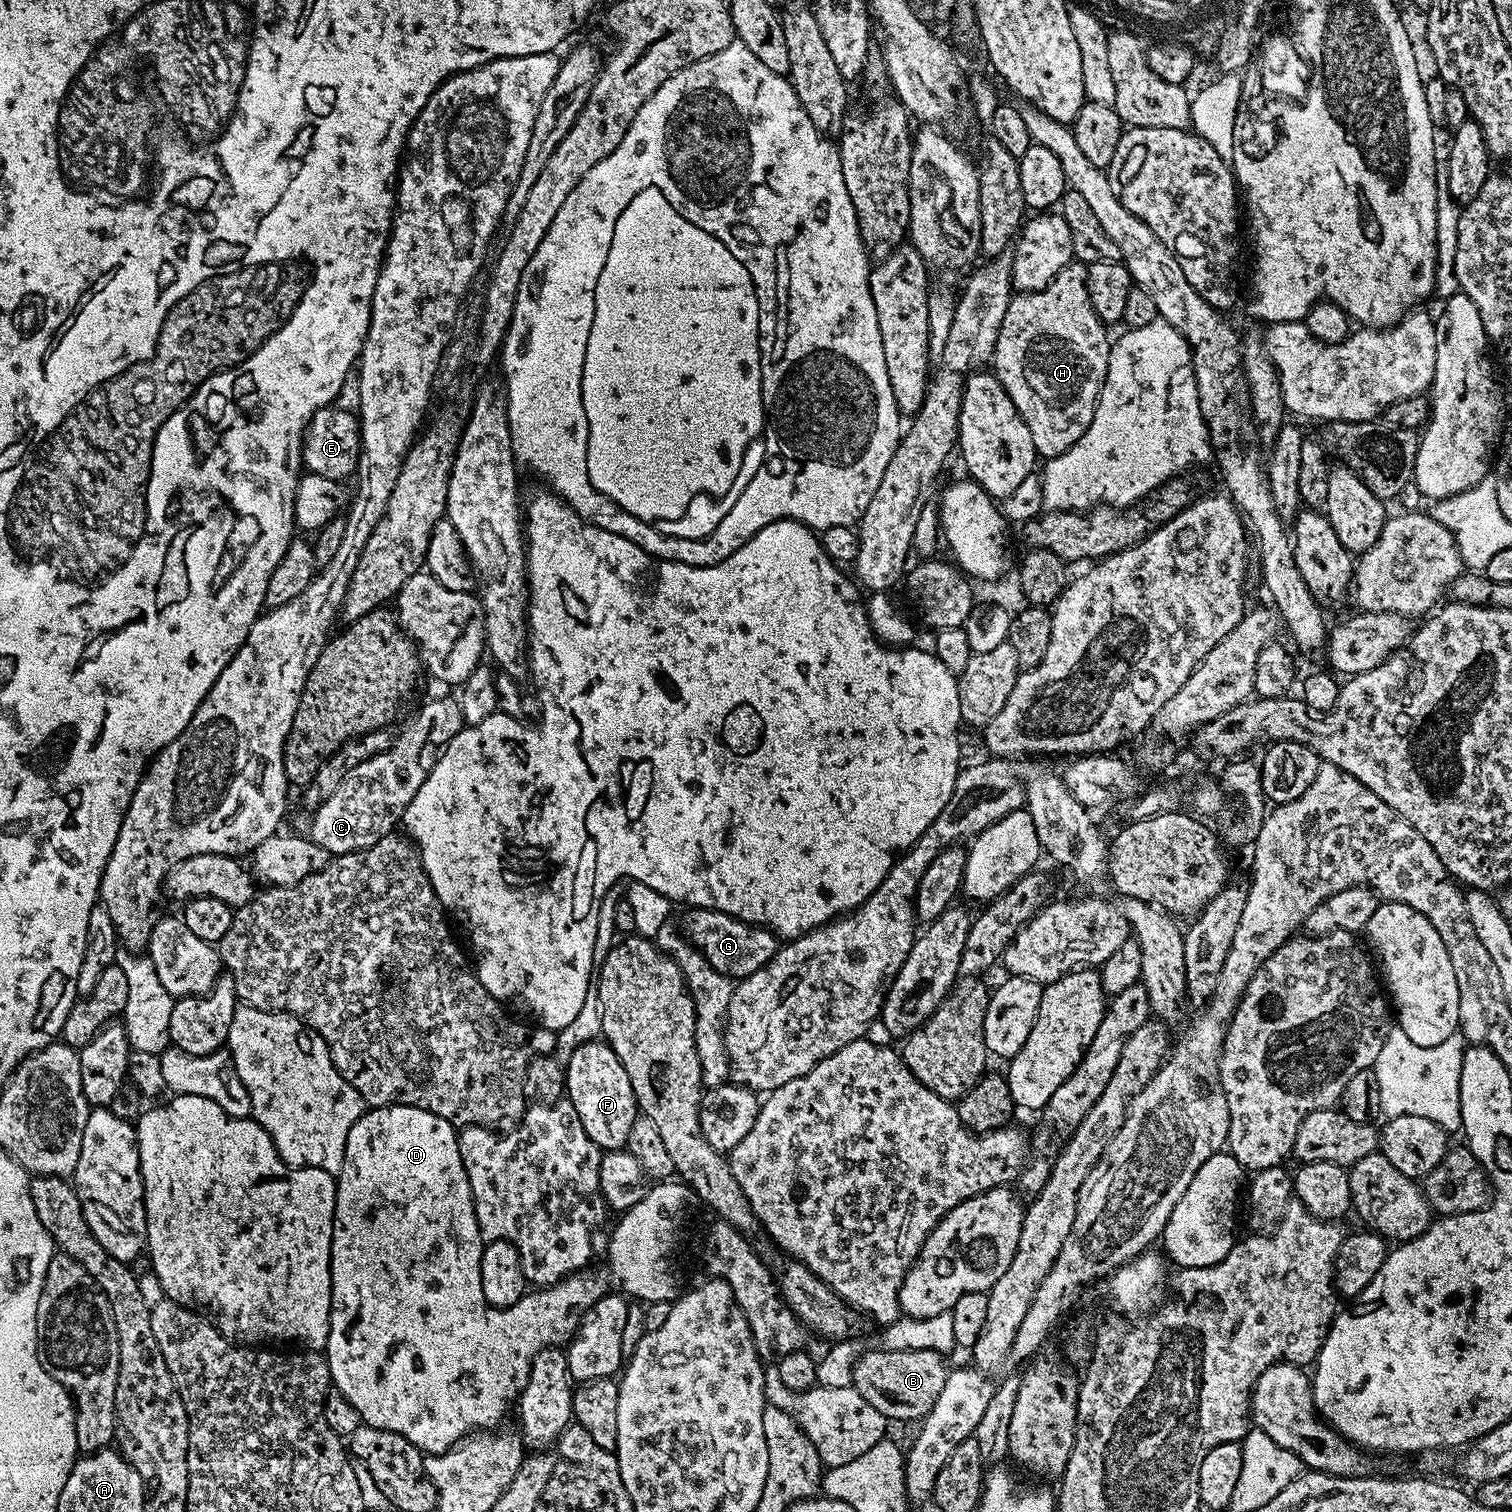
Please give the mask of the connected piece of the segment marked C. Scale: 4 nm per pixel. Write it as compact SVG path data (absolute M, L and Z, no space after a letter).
M455 695L426 701L386 751L350 769L346 778L342 778L342 786L314 809L306 829L308 839L338 857L369 848L383 836L393 835L392 827L401 823L406 806L422 790L422 782L441 763L444 747L452 739L455 741L465 726Z

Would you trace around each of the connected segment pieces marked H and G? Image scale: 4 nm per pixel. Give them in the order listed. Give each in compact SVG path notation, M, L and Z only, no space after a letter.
M1079 262L1067 264L1042 290L1013 295L1006 318L1002 318L990 364L1006 394L1010 394L1010 402L1014 402L1026 426L1030 426L1037 457L1061 456L1083 441L1108 373L1113 341L1110 336L1108 340L1107 331L1104 321L1094 314L1088 293L1088 270Z
M688 908L685 916L678 920L678 927L688 943L704 955L706 962L733 982L745 980L754 970L762 970L776 958L778 937L758 924L748 924L713 908Z

